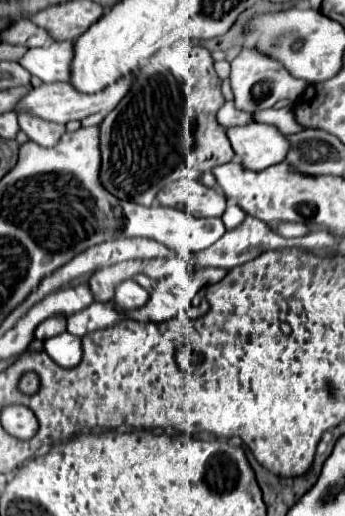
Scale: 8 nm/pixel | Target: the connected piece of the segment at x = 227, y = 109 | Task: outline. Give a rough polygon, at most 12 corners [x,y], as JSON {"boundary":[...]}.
{"boundary":[[226,102],[218,112],[218,122],[226,128],[252,121],[234,102]]}

